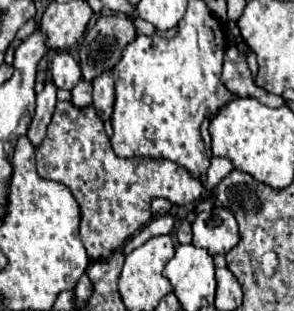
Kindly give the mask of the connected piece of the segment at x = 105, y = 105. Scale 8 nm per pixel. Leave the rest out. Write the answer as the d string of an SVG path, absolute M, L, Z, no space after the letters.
M104 72L102 76L94 78L94 102L92 106L96 108L100 120L110 120L112 108L114 108L114 78L112 72Z

